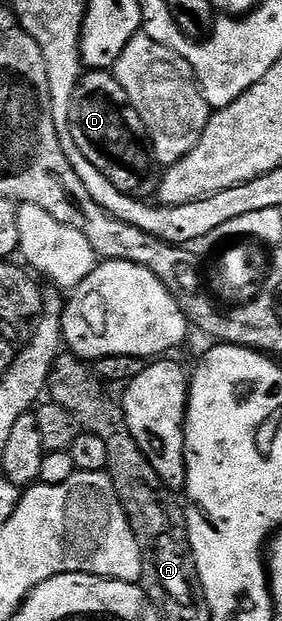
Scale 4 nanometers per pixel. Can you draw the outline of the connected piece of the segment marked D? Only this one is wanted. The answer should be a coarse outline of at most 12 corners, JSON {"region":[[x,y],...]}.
{"region":[[86,70],[69,132],[124,195],[161,185],[145,126],[108,70]]}

